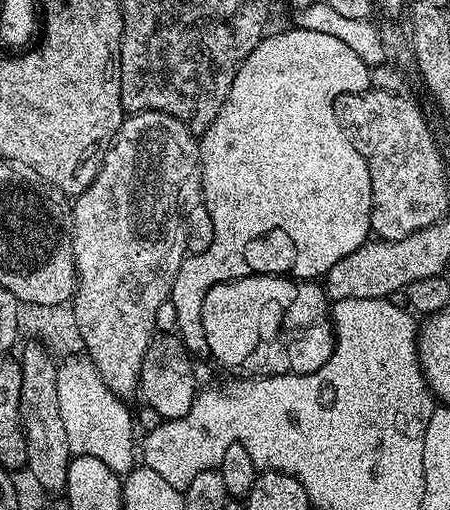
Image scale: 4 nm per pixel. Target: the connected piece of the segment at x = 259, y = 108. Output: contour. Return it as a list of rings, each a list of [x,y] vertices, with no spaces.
[[[297,28],[284,30],[281,34],[269,33],[246,56],[246,60],[238,68],[234,76],[234,84],[230,84],[230,92],[226,96],[226,104],[214,116],[214,124],[206,128],[206,132],[199,135],[200,144],[200,188],[202,191],[203,209],[208,209],[208,218],[212,221],[212,243],[201,254],[189,253],[185,257],[182,268],[178,268],[178,276],[172,285],[170,295],[170,310],[176,313],[176,326],[181,341],[192,356],[209,353],[208,341],[204,335],[202,324],[202,304],[206,300],[206,292],[214,288],[219,282],[230,282],[233,278],[250,278],[253,274],[274,274],[277,276],[295,276],[300,280],[316,280],[328,273],[342,256],[350,256],[350,252],[369,241],[372,225],[370,224],[370,208],[372,207],[372,193],[370,192],[370,168],[366,160],[358,152],[347,132],[336,119],[336,100],[343,94],[361,94],[363,90],[372,86],[370,67],[365,64],[349,45],[344,44],[337,37],[325,33],[306,31]]]

